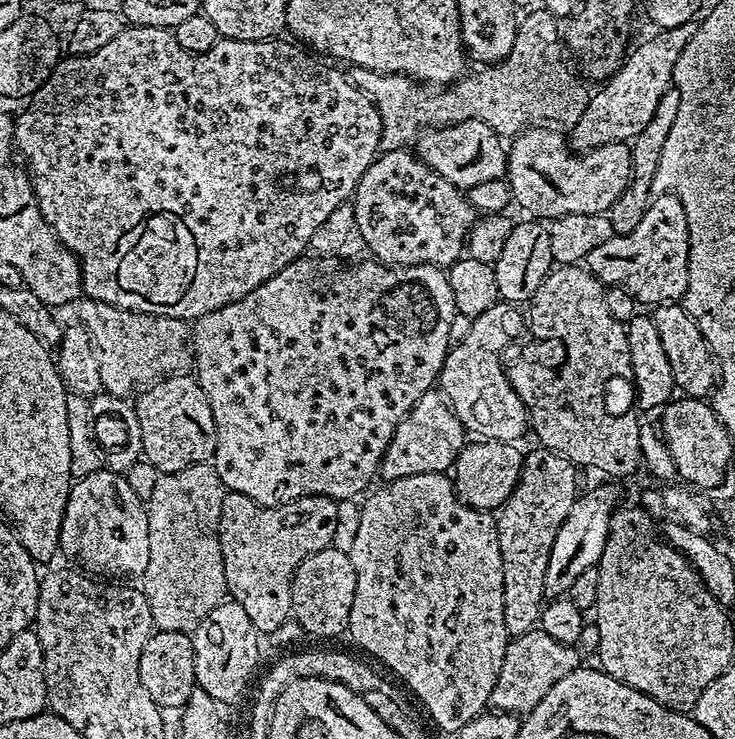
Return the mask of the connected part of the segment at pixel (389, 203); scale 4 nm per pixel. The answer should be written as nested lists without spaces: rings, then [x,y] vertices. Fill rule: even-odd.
[[[408,150],[377,155],[366,174],[362,174],[350,203],[356,219],[355,235],[364,239],[365,246],[376,255],[373,257],[385,266],[431,264],[441,270],[451,268],[465,255],[468,231],[478,219],[476,209],[468,204],[468,199],[461,189],[446,182],[446,178],[426,167],[419,156]]]

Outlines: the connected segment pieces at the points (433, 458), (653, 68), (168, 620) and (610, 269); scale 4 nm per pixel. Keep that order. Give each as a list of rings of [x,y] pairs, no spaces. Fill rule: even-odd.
[[[433,390],[422,394],[418,402],[410,409],[408,416],[398,422],[394,434],[390,438],[390,446],[386,446],[384,460],[380,463],[379,475],[385,476],[385,481],[391,482],[398,478],[410,478],[414,474],[434,474],[435,472],[447,473],[460,457],[460,452],[466,446],[466,433],[460,425],[460,420],[452,412],[447,400],[439,391]]]
[[[695,21],[684,23],[682,26],[669,28],[666,31],[657,33],[656,37],[644,41],[631,49],[622,67],[609,77],[607,82],[589,97],[586,110],[582,112],[582,117],[575,123],[574,127],[569,129],[568,141],[569,149],[578,154],[583,154],[592,149],[601,148],[604,145],[629,143],[634,140],[638,134],[646,128],[646,125],[654,116],[654,110],[658,108],[665,94],[671,89],[674,66],[677,65],[678,58],[690,38],[696,33]]]
[[[205,462],[186,470],[160,475],[154,492],[146,501],[149,532],[149,566],[142,577],[142,591],[150,606],[152,623],[162,632],[191,633],[227,597],[226,574],[220,550],[220,515],[226,489],[215,467]]]
[[[660,194],[649,203],[646,214],[642,214],[642,222],[638,222],[630,234],[614,234],[610,242],[590,250],[582,264],[601,284],[626,290],[626,294],[636,299],[637,305],[659,306],[683,301],[688,285],[689,254],[686,210],[682,210],[677,196]]]

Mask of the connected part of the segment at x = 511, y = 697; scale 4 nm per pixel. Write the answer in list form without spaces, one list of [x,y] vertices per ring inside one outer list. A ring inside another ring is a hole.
[[[541,630],[509,639],[506,658],[502,658],[502,670],[498,670],[498,682],[494,682],[494,690],[490,690],[489,705],[498,713],[532,712],[562,677],[576,669],[578,660],[575,651],[575,647],[553,643]]]

